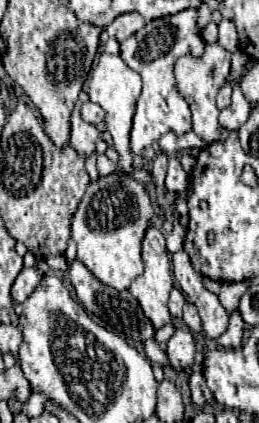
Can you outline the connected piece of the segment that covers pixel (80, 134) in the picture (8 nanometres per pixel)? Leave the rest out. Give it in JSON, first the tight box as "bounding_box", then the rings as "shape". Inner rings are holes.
{"bounding_box":[71,91,99,157],"shape":[[[81,91],[79,99],[77,99],[77,103],[75,103],[73,115],[71,115],[71,147],[73,147],[79,155],[83,155],[83,157],[87,157],[89,153],[95,151],[95,143],[97,143],[97,139],[99,139],[97,127],[91,125],[91,123],[87,123],[87,121],[83,121],[83,119],[81,119],[81,113],[79,113],[81,103],[87,101],[87,99],[89,99],[89,97],[87,97],[87,91]]]}

